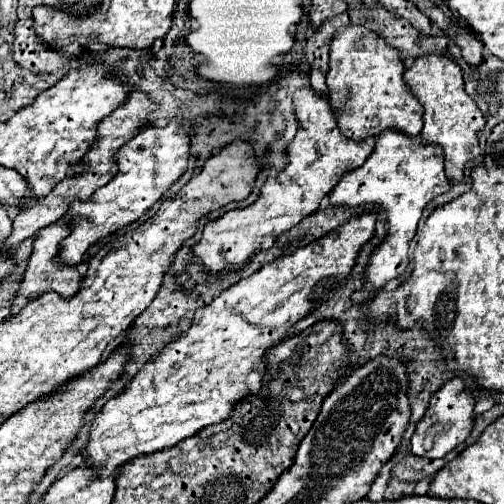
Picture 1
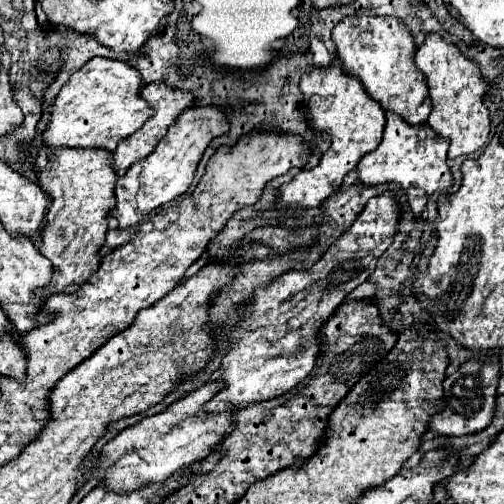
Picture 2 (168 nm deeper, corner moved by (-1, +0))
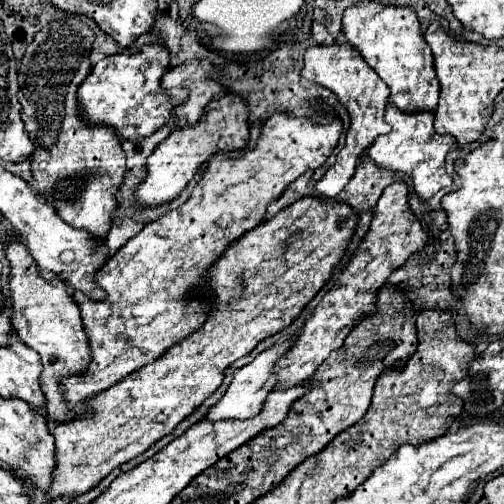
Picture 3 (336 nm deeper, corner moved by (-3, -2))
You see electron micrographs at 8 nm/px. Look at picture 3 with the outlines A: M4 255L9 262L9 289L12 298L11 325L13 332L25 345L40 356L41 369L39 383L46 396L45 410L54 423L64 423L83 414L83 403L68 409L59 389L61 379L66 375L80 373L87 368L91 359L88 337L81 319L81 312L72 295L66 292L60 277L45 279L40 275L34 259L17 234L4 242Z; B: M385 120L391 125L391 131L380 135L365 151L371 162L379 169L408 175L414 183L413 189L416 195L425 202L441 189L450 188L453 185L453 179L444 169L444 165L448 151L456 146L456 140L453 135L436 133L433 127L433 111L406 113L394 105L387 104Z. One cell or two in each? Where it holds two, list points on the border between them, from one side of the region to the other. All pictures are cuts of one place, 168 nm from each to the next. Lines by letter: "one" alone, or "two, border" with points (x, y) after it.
A: one
B: one

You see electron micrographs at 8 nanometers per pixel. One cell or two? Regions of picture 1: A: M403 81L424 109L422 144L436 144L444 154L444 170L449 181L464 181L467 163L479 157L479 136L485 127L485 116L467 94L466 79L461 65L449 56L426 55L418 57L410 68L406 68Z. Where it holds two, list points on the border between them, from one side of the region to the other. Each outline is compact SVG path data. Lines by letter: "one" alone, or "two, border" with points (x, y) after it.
A: one

